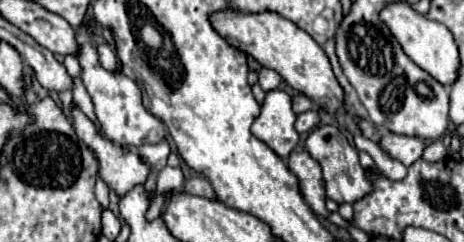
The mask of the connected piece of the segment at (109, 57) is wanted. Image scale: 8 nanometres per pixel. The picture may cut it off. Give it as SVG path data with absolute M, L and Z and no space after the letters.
M100 43L100 45L98 45L98 57L100 57L100 65L102 65L106 71L120 73L120 65L118 65L116 53L108 47L108 43Z

